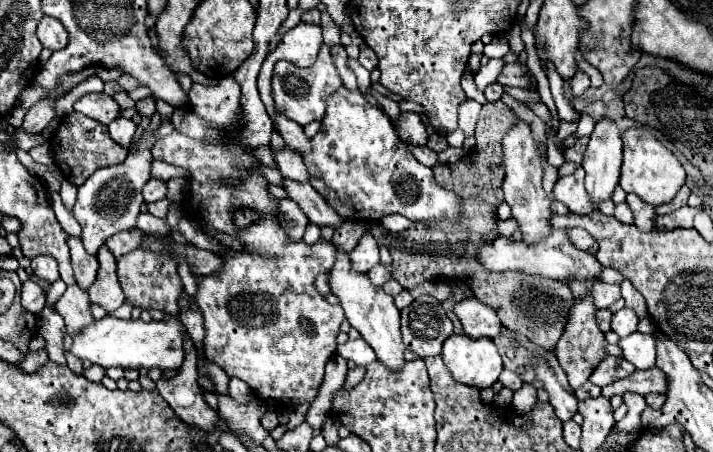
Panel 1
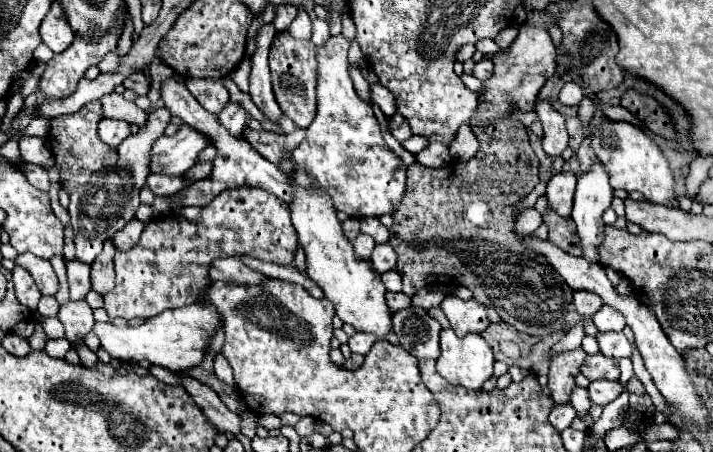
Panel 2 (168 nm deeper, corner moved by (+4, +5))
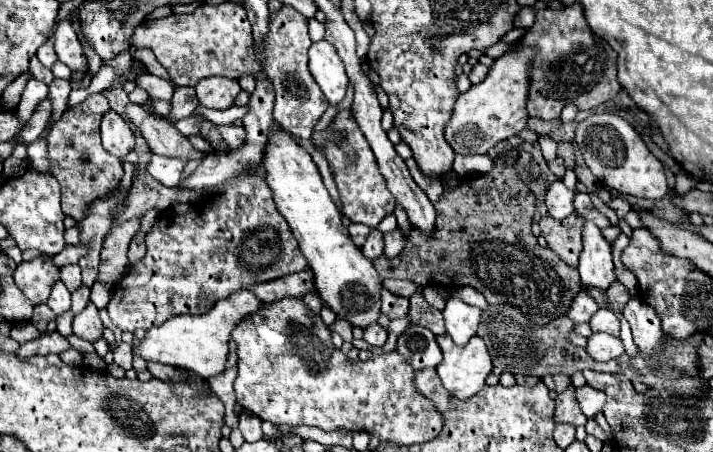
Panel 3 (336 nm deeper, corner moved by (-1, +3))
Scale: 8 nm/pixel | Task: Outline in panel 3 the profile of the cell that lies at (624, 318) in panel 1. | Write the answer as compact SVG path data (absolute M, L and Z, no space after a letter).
M600 307L600 309L594 313L594 317L590 319L590 329L592 329L594 333L604 331L604 333L610 333L610 335L618 337L618 335L620 335L620 321L618 321L618 317L616 317L610 309Z

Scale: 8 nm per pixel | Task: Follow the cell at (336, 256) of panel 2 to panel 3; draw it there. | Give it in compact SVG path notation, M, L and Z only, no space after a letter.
M278 129L266 143L262 163L266 165L266 183L272 189L276 209L288 221L308 267L314 271L320 299L330 305L340 319L346 319L352 325L364 329L370 323L376 323L380 317L382 281L372 261L350 241L348 229L342 225L342 217L332 203L310 153L290 133Z

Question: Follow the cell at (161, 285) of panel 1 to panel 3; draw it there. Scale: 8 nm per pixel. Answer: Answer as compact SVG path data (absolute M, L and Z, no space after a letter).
M236 177L232 183L220 187L216 195L200 201L198 207L194 203L184 215L174 211L160 213L150 235L146 235L146 247L146 257L130 267L124 279L114 287L112 299L108 303L108 315L112 323L130 333L136 329L148 331L176 315L202 315L206 313L206 301L214 303L226 299L234 291L298 273L308 265L286 219L278 213L270 187L266 181L262 181L262 177Z

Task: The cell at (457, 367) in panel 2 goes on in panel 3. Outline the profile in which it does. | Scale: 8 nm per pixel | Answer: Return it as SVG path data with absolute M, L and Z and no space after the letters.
M440 335L436 341L444 355L442 363L436 367L444 389L448 389L450 395L458 399L476 395L492 371L492 357L484 341L476 335L464 347L458 347L450 335Z

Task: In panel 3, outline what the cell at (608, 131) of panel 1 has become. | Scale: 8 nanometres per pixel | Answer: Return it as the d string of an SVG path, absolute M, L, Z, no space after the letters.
M590 221L584 225L584 249L580 255L578 271L580 283L584 287L606 291L616 281L610 243L606 243L600 229Z

